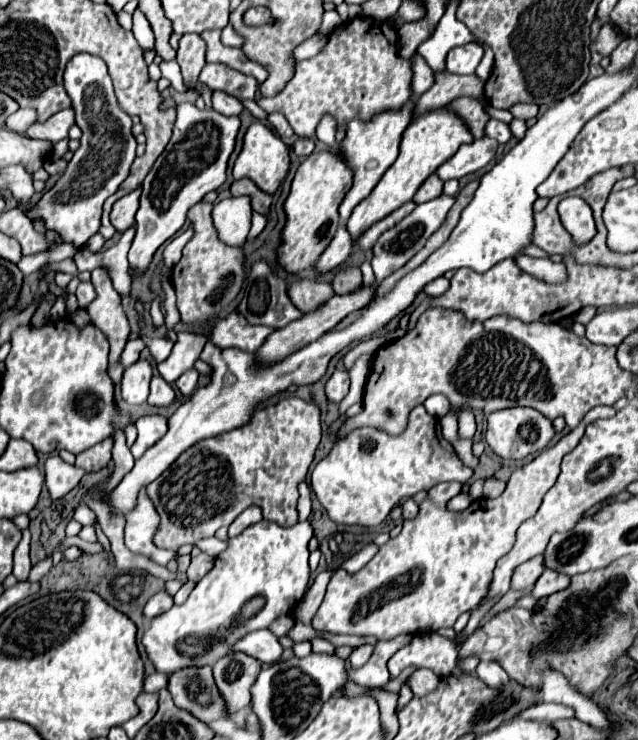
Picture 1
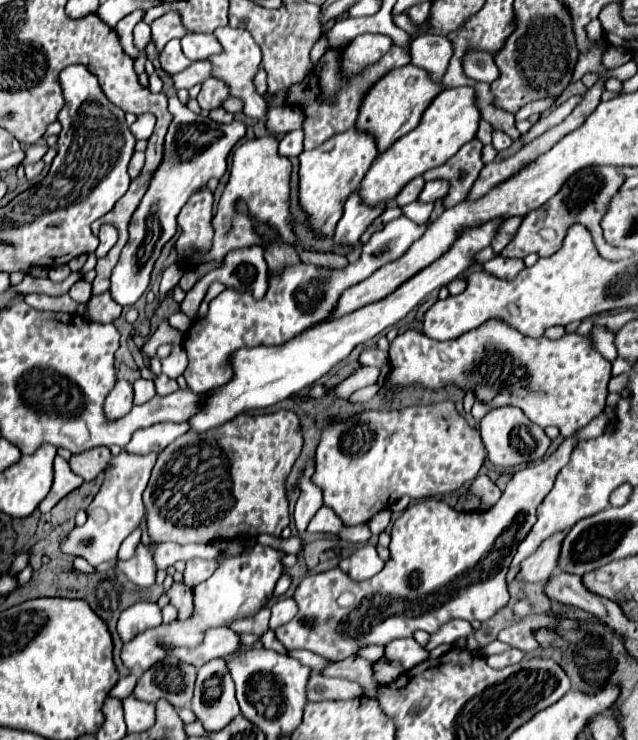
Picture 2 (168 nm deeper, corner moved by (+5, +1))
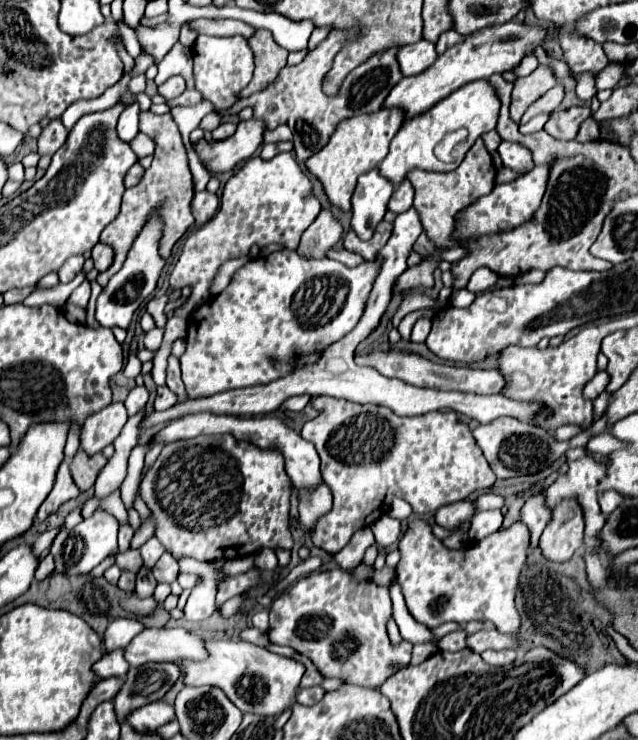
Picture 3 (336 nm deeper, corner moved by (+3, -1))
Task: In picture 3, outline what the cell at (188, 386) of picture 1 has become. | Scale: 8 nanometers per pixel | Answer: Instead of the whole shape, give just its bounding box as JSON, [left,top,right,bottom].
[155,386,177,410]

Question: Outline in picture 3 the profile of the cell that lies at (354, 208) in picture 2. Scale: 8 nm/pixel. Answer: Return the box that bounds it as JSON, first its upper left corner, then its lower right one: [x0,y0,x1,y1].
[351,168,395,240]

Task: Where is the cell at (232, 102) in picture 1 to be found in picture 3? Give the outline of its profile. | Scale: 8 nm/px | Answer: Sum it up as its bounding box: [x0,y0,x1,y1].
[213,122,237,142]

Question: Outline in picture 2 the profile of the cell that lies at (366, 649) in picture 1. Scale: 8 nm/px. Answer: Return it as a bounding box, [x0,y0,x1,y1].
[323,656,379,700]

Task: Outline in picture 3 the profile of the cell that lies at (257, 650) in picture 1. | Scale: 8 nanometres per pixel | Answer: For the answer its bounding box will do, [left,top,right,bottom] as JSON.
[123,628,207,666]

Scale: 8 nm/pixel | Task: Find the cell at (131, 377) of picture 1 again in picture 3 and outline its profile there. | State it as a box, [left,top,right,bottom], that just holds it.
[79,402,127,456]

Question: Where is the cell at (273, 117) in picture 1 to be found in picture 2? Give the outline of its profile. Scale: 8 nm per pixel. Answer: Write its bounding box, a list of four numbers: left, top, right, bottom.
[209,26,269,122]

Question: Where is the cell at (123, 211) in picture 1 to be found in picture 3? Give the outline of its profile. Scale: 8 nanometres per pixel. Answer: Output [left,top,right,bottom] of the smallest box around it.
[93,244,113,272]

